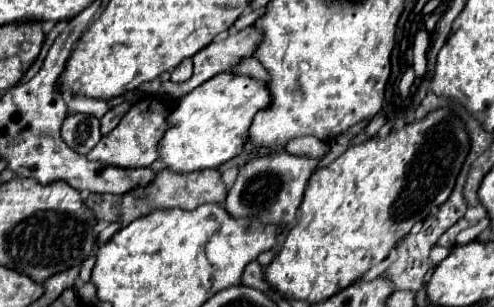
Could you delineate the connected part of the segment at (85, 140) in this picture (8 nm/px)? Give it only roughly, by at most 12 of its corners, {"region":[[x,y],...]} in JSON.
{"region":[[72,114],[62,124],[62,140],[88,154],[100,136],[100,120]]}

